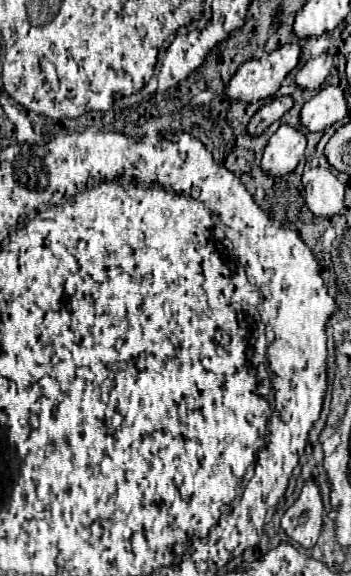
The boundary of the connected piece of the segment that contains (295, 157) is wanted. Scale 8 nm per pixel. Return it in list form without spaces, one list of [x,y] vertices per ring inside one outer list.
[[[280,124],[280,128],[268,140],[262,154],[262,170],[272,176],[290,174],[304,156],[306,138],[292,126]]]

